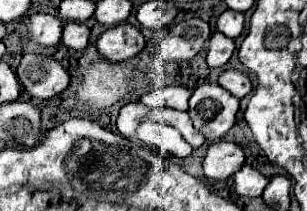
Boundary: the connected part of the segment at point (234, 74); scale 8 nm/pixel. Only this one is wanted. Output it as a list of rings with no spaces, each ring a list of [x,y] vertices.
[[[225,71],[221,77],[219,77],[219,85],[225,87],[231,95],[235,97],[245,97],[249,91],[251,91],[251,81],[245,73],[241,71]]]

